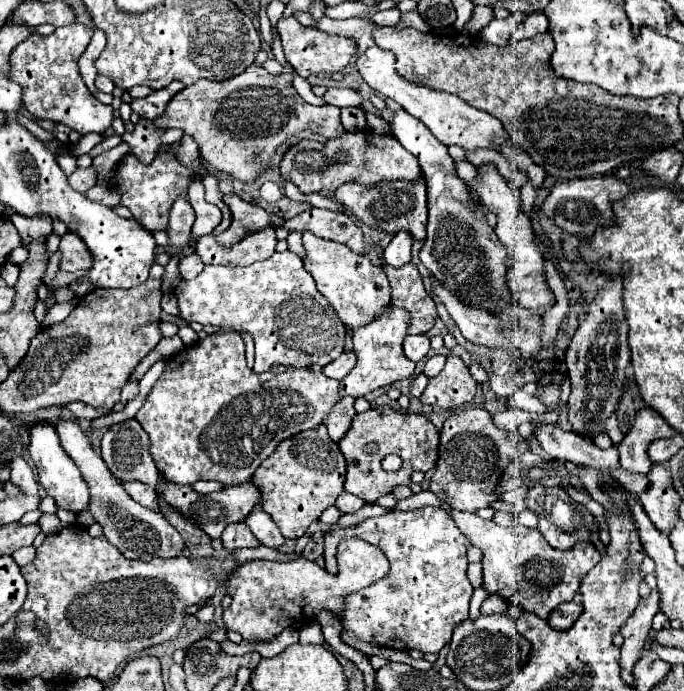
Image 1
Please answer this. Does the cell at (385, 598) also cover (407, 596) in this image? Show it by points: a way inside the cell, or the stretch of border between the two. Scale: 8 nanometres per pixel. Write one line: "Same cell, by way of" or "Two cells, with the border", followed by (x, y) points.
Same cell, by way of (396, 599)

